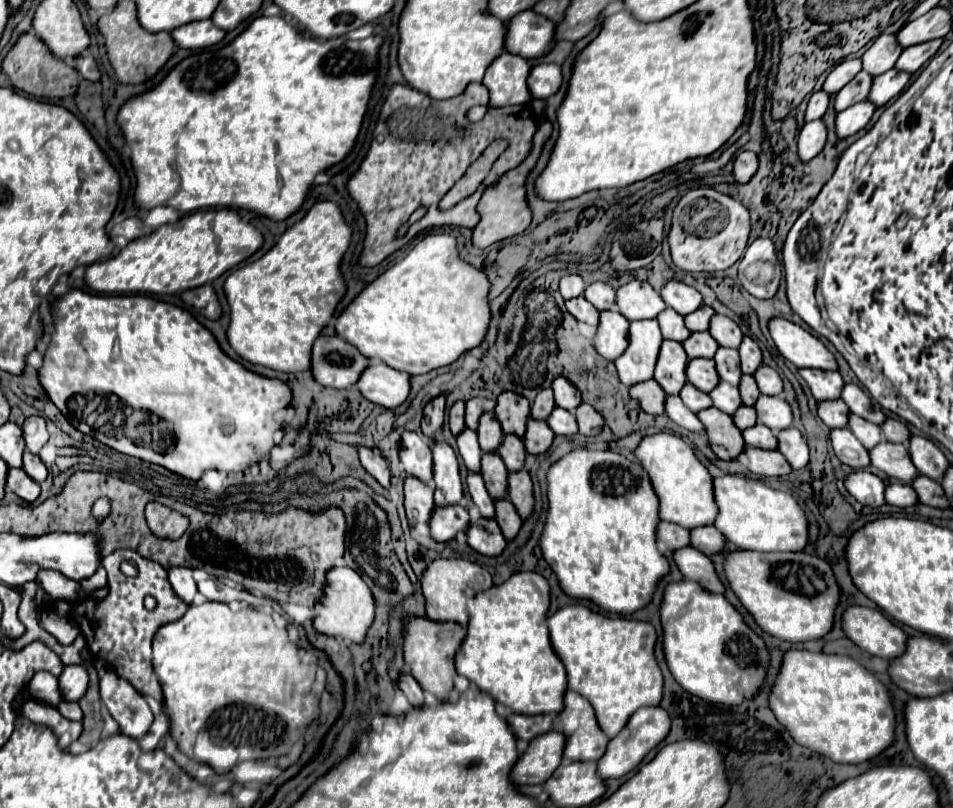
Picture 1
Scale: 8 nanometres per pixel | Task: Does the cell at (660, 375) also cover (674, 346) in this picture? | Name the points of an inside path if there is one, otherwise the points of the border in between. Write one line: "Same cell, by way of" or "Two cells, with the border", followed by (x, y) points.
Same cell, by way of (667, 346)

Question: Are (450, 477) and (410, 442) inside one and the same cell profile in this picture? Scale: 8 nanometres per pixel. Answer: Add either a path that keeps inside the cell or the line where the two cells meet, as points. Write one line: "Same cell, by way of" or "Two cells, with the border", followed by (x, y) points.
Two cells, with the border (428, 440), (430, 448), (433, 452), (434, 484)

